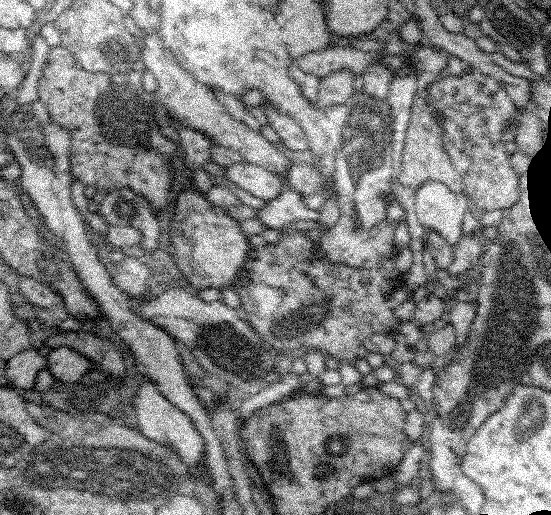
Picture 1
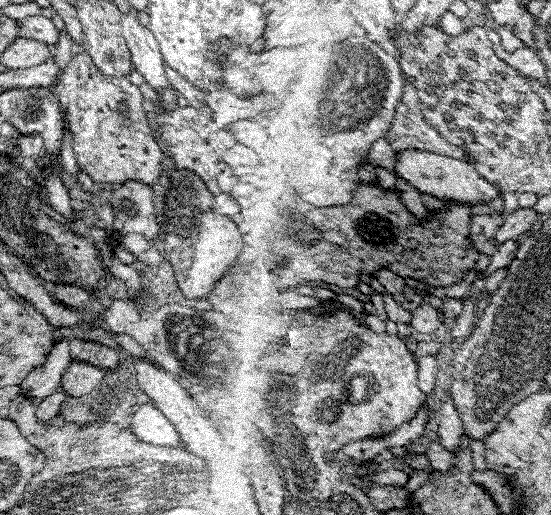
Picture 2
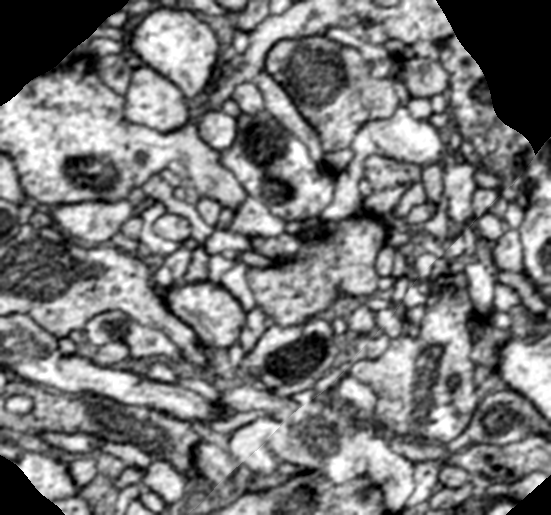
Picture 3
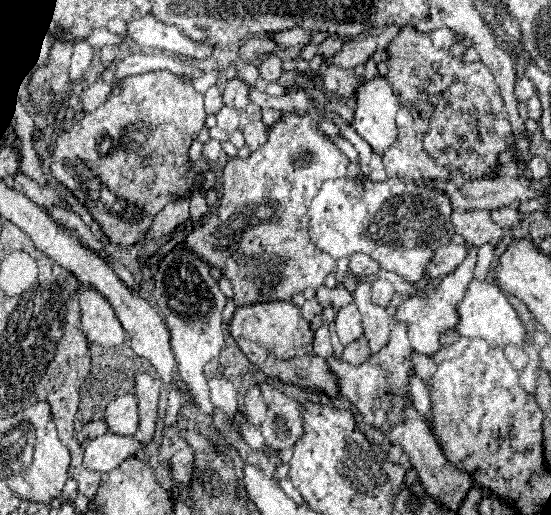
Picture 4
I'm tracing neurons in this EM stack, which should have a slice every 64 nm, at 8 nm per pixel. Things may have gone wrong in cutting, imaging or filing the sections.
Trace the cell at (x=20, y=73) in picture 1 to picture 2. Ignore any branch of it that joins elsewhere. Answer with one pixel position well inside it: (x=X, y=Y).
(x=23, y=52)

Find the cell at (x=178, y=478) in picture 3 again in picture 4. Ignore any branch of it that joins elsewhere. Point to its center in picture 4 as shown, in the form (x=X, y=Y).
(x=123, y=415)

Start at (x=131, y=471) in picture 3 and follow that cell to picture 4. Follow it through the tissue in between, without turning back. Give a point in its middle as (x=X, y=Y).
(x=146, y=388)

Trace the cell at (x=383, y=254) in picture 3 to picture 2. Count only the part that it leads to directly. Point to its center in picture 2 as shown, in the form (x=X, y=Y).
(x=392, y=284)

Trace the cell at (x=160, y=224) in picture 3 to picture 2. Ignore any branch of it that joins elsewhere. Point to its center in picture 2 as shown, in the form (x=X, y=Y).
(x=239, y=155)

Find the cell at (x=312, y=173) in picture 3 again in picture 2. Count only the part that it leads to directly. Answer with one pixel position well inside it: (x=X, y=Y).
(x=348, y=94)

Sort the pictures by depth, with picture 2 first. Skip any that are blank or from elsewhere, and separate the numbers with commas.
2, 4, 1, 3

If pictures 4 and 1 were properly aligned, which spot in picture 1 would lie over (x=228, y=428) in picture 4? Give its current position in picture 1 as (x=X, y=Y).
(x=99, y=255)

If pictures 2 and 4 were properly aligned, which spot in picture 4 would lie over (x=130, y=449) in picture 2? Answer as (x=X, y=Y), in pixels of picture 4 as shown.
(x=78, y=334)

